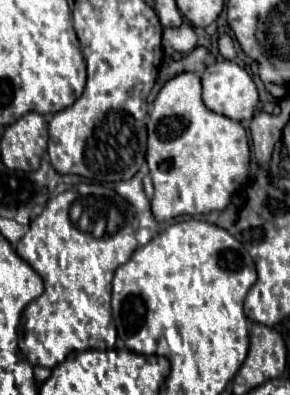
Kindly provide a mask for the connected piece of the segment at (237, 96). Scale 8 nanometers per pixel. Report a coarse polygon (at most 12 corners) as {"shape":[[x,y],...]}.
{"shape":[[227,59],[201,75],[203,103],[233,121],[259,107],[249,73]]}

